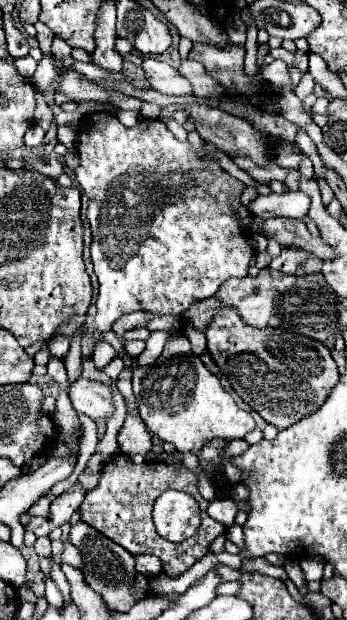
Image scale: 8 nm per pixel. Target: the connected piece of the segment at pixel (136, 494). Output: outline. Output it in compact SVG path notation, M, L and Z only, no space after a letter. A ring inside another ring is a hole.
M115 454L103 466L97 486L87 492L83 504L79 506L79 514L81 514L81 520L85 524L93 526L97 532L107 536L115 544L123 546L127 552L157 556L163 562L163 572L169 578L177 578L179 574L189 570L199 558L203 558L209 552L209 544L217 536L225 534L225 526L207 514L209 500L205 500L199 494L197 482L199 482L199 472L185 468L183 464L175 464L173 468L165 468L165 466L161 466L161 462L157 462L157 464L133 464L127 458L127 454ZM167 488L175 488L175 490L183 490L183 492L191 494L199 502L199 508L201 508L201 526L199 526L197 534L185 542L179 542L179 544L165 542L157 534L157 530L153 526L153 518L151 518L151 510L153 510L155 500Z

